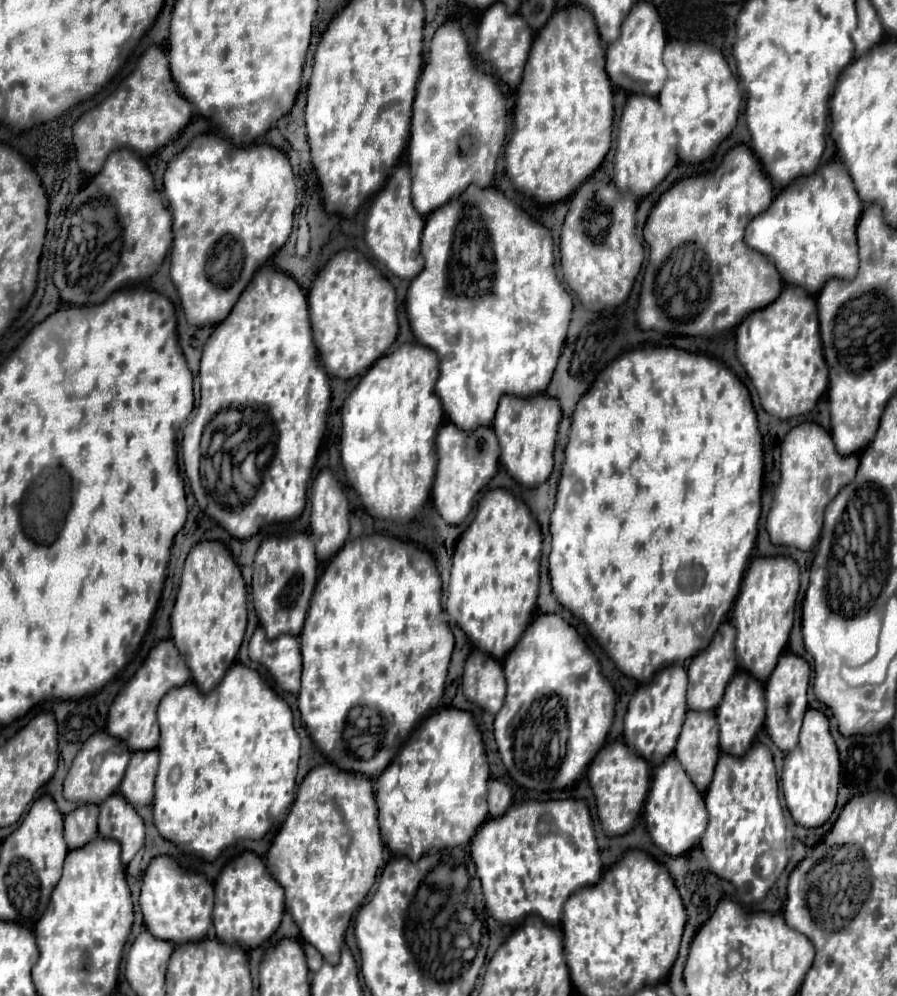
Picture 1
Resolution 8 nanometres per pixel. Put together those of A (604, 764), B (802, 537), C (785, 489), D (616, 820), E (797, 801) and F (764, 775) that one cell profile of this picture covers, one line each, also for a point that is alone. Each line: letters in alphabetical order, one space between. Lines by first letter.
A D
B C
E
F

